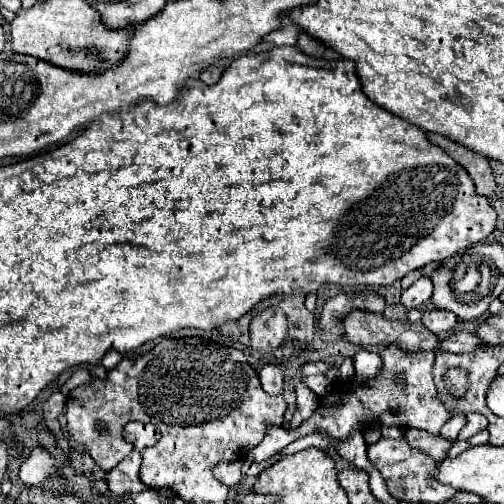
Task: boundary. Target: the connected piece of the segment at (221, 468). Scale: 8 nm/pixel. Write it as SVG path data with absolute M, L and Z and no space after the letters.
M237 460L231 464L217 464L213 474L225 486L237 486L241 482L241 466L243 466L243 460Z

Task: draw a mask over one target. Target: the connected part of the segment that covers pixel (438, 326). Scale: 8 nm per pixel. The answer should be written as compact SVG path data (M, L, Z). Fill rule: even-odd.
M446 310L426 311L422 316L422 323L435 334L451 330L456 323L456 316Z

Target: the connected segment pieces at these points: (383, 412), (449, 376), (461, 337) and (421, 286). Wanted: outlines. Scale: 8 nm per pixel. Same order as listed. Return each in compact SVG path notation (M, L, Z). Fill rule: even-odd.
M387 346L381 350L381 358L383 358L383 368L375 380L371 380L369 384L359 384L357 380L347 382L349 394L345 396L343 406L327 408L321 404L315 410L315 414L295 430L285 430L281 426L267 426L265 438L253 450L247 452L247 460L263 462L269 456L273 456L275 452L283 450L293 440L307 436L315 430L325 430L335 440L347 438L351 430L369 428L375 424L377 426L383 426L383 424L399 426L399 428L421 428L431 434L439 434L439 428L449 420L449 414L447 414L445 406L439 402L437 390L433 384L431 364L435 360L435 354L427 354L427 352L407 354L407 352L399 350L397 346Z
M451 368L451 370L443 376L443 380L445 380L447 394L451 394L458 399L462 398L466 394L467 388L469 388L467 372L461 370L461 368Z
M455 332L455 334L449 334L443 342L441 342L441 350L447 350L447 352L475 352L477 348L485 346L485 342L477 336L477 334L469 334L469 332Z
M419 278L413 286L409 286L407 290L403 290L401 294L401 304L411 310L411 308L423 308L427 304L427 300L433 294L433 284L429 278Z

